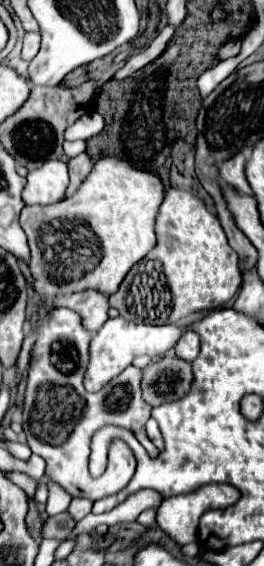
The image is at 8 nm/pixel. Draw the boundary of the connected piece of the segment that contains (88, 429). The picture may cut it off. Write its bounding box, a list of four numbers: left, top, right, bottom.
[22,307,159,502]

